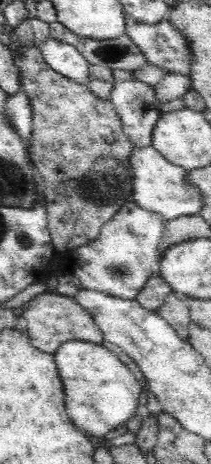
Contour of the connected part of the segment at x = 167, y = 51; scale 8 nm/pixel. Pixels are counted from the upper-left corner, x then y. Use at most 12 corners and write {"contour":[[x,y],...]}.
{"contour":[[126,18],[126,35],[150,64],[190,75],[189,39],[165,18]]}

